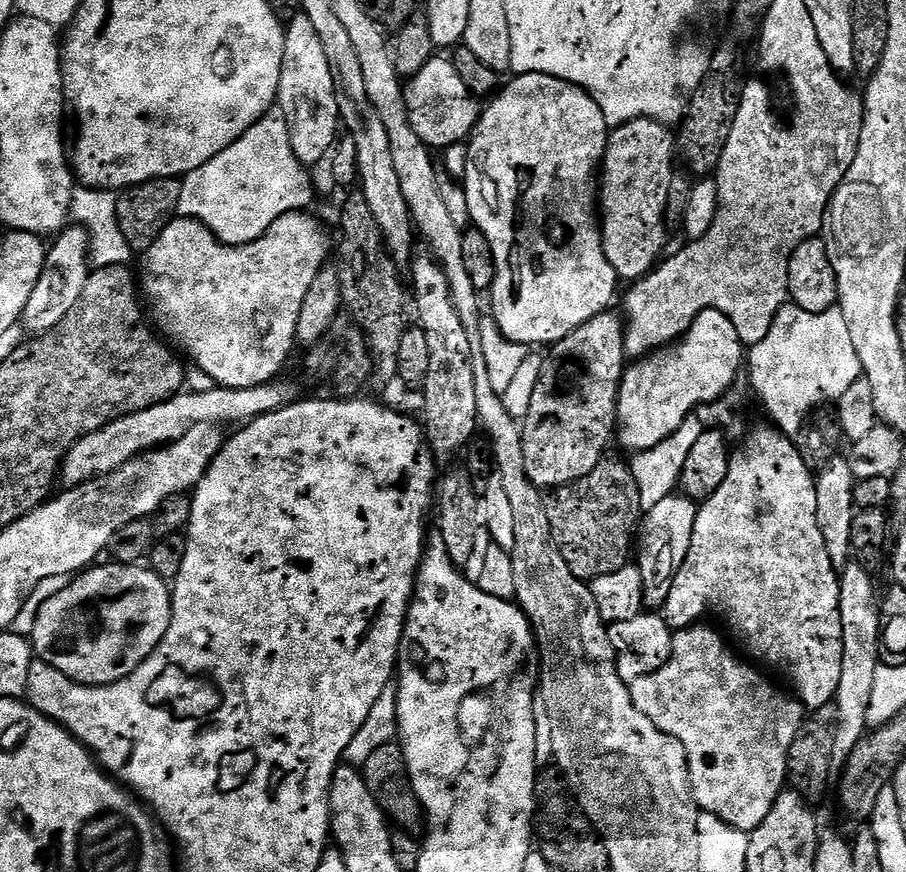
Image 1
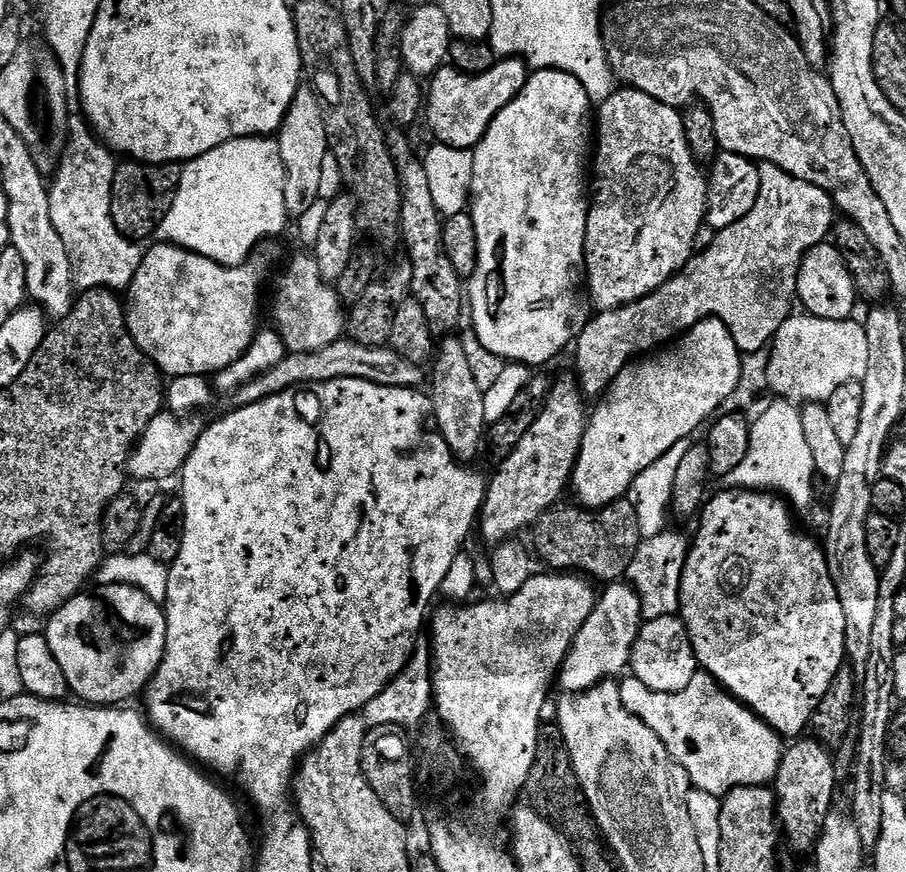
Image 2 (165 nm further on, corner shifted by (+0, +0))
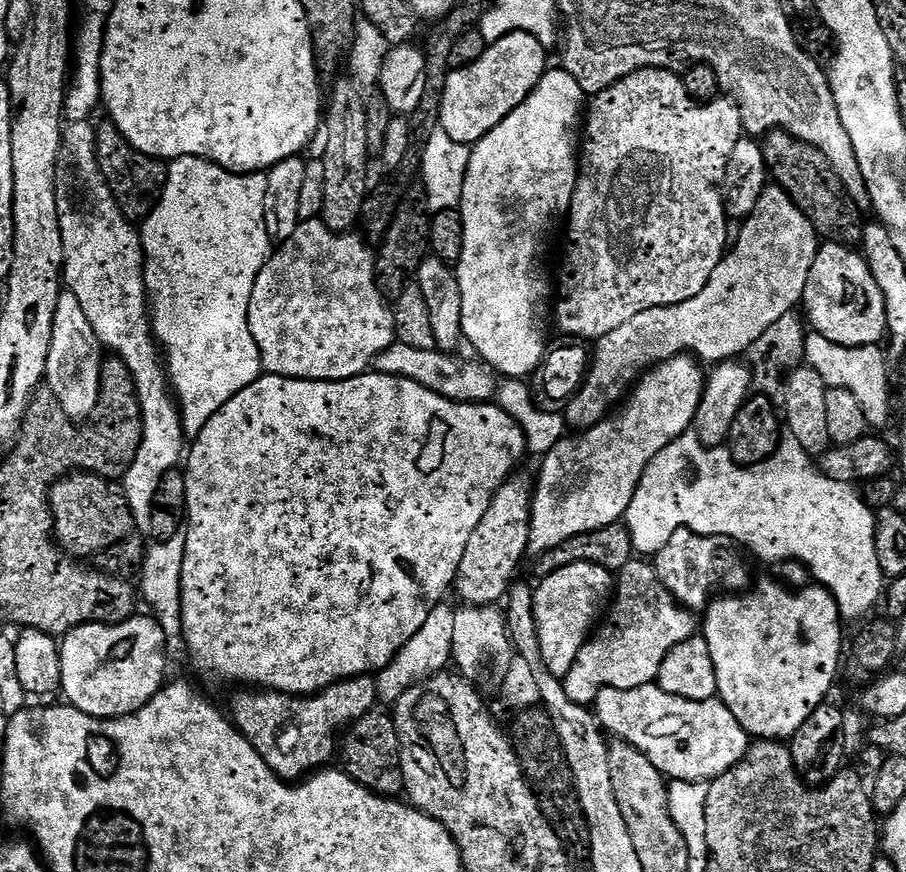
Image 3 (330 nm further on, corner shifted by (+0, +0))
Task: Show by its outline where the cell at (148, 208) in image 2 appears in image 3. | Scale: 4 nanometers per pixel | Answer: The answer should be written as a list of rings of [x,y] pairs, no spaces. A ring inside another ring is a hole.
[[[104,122],[104,125],[101,123],[97,127],[96,158],[100,161],[100,175],[116,199],[120,213],[132,222],[140,222],[147,218],[155,208],[156,201],[160,199],[164,182],[168,179],[165,161],[155,160],[153,156],[131,148],[124,135],[110,122]]]

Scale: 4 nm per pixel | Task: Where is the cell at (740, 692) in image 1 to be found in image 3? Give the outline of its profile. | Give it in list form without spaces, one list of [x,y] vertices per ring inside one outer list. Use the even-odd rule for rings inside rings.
[[[656,684],[634,690],[604,688],[596,695],[594,715],[609,737],[632,744],[669,781],[717,780],[742,760],[750,747],[747,730],[719,698],[694,702],[666,694]]]

